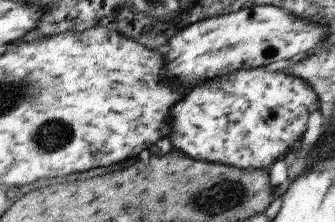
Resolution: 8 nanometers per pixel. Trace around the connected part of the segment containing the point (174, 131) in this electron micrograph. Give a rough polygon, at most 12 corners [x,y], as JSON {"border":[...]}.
{"border":[[239,69],[187,90],[167,138],[267,170],[319,103],[299,77]]}

